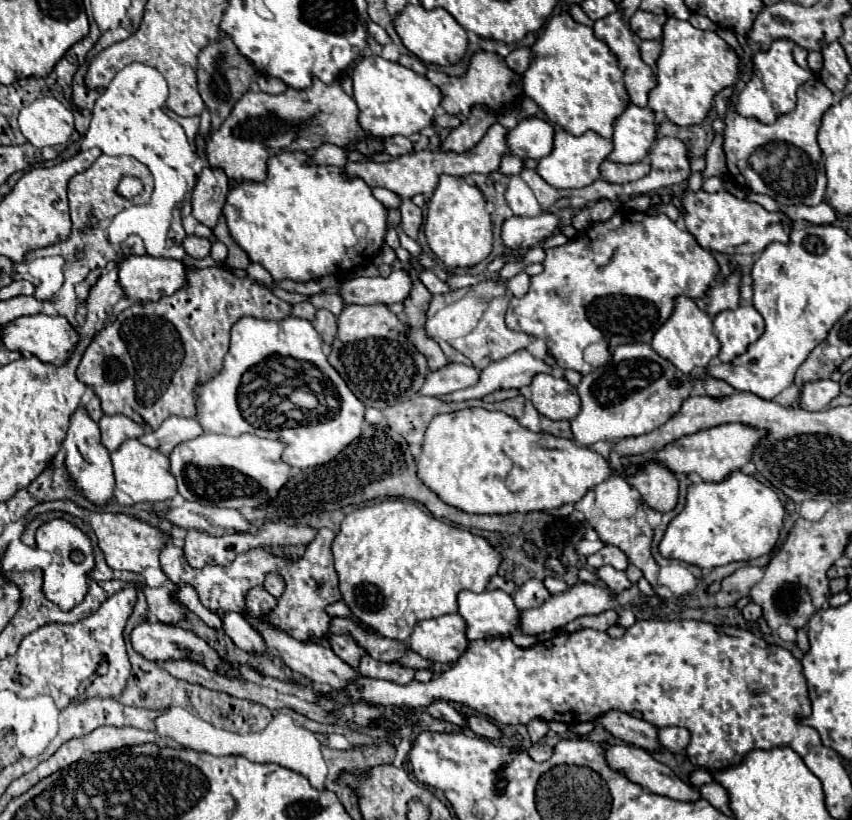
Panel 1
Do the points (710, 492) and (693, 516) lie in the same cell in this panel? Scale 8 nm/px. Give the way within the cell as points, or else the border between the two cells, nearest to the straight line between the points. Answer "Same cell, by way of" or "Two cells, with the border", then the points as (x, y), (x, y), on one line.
Same cell, by way of (693, 502)

